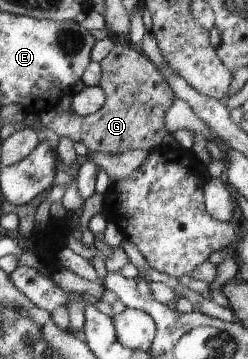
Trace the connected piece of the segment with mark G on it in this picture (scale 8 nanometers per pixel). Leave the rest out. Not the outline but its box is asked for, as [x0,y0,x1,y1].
[46,44,176,154]

